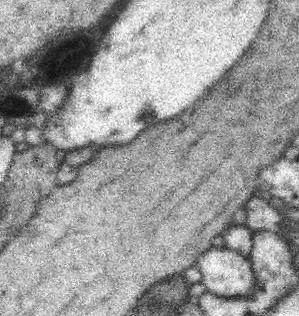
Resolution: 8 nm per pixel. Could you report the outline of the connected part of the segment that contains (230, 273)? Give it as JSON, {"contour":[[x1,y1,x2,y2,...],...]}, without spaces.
{"contour":[[211,247,197,266,207,290,229,299,252,299,258,289,257,275,249,258,225,248]]}

